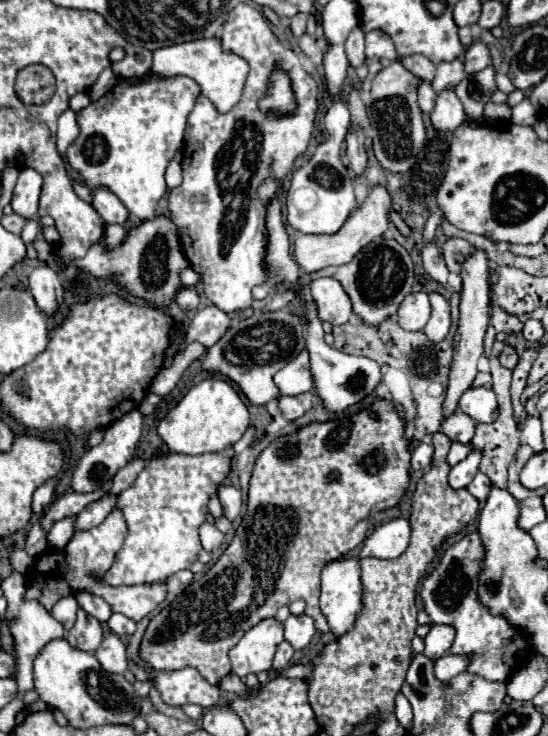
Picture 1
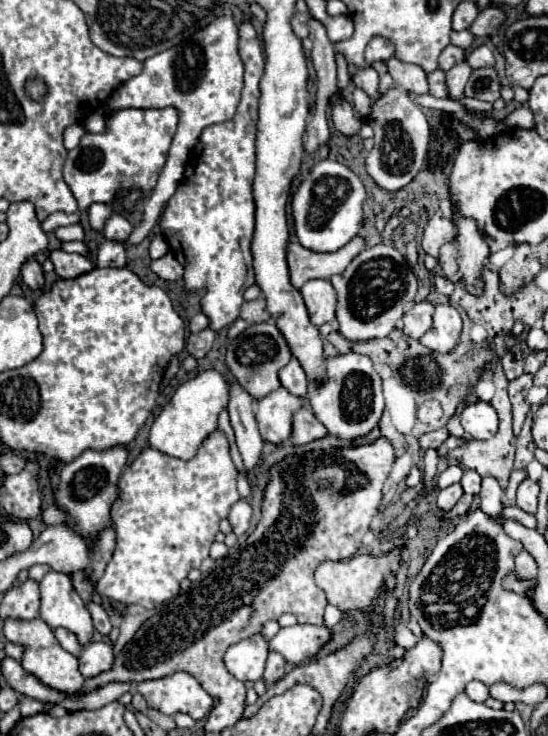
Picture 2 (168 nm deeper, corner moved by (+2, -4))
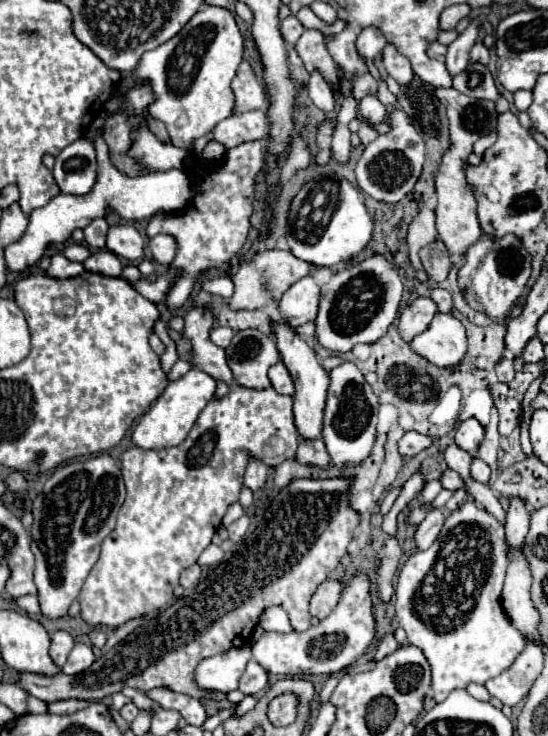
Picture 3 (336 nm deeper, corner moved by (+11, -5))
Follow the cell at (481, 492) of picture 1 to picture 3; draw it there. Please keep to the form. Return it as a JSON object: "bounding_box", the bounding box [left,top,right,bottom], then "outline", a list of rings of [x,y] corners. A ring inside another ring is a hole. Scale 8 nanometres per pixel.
{"bounding_box":[439,470,465,490],"outline":[[[445,470],[445,472],[441,474],[439,482],[441,482],[441,486],[447,488],[447,490],[459,490],[459,488],[465,486],[463,480],[461,480],[461,476],[459,476],[457,472],[453,472],[453,470]]]}

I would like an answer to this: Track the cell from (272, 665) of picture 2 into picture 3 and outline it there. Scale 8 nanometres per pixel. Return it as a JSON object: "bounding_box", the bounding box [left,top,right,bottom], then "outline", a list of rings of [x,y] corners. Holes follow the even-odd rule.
{"bounding_box":[239,660,267,696],"outline":[[[251,660],[243,672],[243,676],[239,678],[239,690],[243,694],[251,694],[255,696],[257,692],[261,692],[267,686],[267,670],[261,668],[255,660]]]}

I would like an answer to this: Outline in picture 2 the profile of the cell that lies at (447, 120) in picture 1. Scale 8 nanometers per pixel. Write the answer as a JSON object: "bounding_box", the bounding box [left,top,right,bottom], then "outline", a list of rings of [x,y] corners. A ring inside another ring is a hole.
{"bounding_box":[446,63,472,99],"outline":[[[460,63],[460,65],[454,65],[448,73],[446,73],[446,87],[448,87],[448,99],[460,99],[464,95],[464,85],[470,77],[472,69],[468,67],[468,63]]]}

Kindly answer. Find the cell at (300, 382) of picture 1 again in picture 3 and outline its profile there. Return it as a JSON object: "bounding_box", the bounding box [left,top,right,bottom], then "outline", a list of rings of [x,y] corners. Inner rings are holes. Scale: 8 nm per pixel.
{"bounding_box":[269,362,293,396],"outline":[[[277,362],[275,366],[269,368],[269,380],[271,380],[271,386],[277,390],[277,394],[293,396],[293,380],[283,362]]]}

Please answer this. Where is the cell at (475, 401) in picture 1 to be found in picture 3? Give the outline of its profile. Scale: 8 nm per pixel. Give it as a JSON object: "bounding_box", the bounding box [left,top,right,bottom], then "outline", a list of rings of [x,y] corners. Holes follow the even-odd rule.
{"bounding_box":[455,418,485,454],"outline":[[[469,418],[469,420],[463,420],[463,422],[457,426],[455,444],[457,444],[461,450],[473,454],[473,452],[479,448],[479,444],[483,442],[483,436],[485,436],[483,426],[481,426],[475,418]]]}

